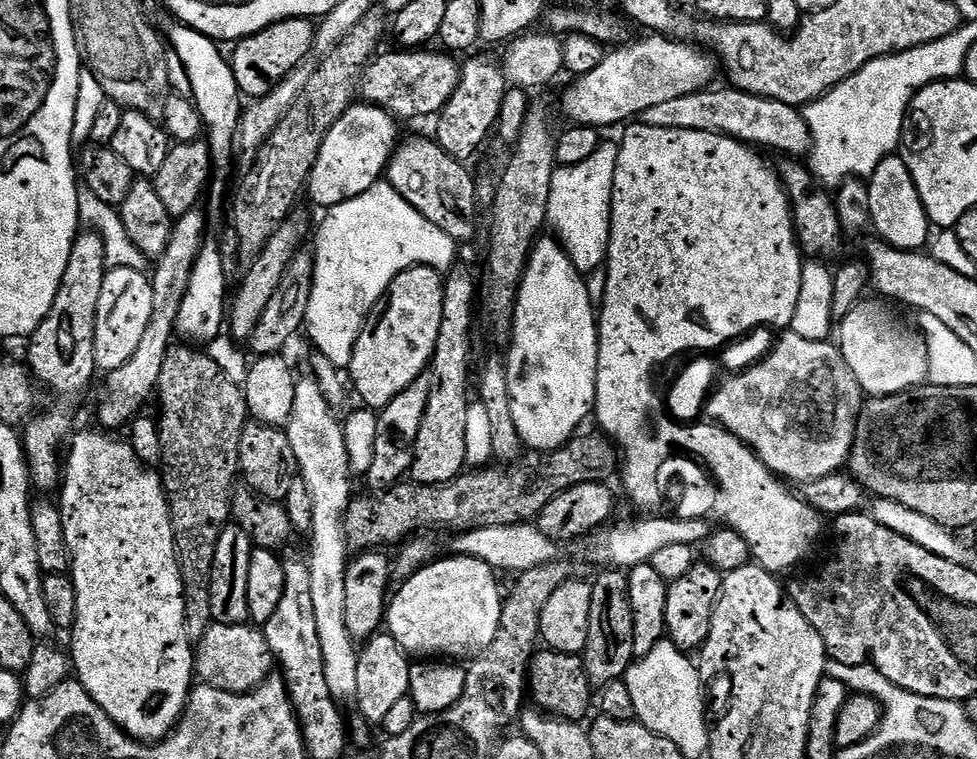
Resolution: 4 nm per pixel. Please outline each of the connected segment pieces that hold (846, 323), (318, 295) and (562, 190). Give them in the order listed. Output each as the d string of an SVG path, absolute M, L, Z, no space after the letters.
M861 299L838 324L839 350L846 358L846 366L854 370L860 389L869 397L889 396L925 383L928 380L928 343L923 335L884 308L883 299L868 299Z
M387 182L375 184L370 190L358 194L358 198L350 198L338 206L327 209L324 221L320 229L315 229L316 248L314 247L314 259L316 269L312 279L310 300L306 310L306 333L312 339L315 351L328 359L338 369L346 370L350 366L350 358L354 354L354 342L362 330L364 321L373 308L380 303L384 291L394 282L398 274L402 274L407 268L423 266L437 270L448 270L457 263L457 241L450 238L434 222L430 222L402 194L398 194Z
M601 142L598 150L586 158L586 162L578 162L578 166L557 167L550 182L550 206L548 207L547 227L553 228L555 239L560 241L564 252L572 265L581 272L589 274L595 268L603 269L608 258L608 243L612 229L612 191L614 190L614 170L618 166L619 143Z

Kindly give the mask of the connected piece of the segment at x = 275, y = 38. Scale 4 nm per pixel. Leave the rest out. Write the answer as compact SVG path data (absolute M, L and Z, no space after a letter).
M308 18L279 20L253 36L235 41L236 48L230 52L230 63L236 84L248 98L270 94L288 75L312 56L312 43L316 37L316 24Z

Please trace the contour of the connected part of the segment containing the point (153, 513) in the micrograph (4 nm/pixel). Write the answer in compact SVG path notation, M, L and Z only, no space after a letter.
M108 430L96 432L77 431L66 448L66 463L62 468L62 483L58 489L58 507L62 518L62 530L66 534L66 546L70 557L70 575L78 598L76 621L72 623L72 648L70 659L75 679L102 706L102 710L119 726L127 736L141 742L159 742L180 722L184 708L188 704L188 693L194 687L194 646L186 638L184 621L184 587L180 564L176 560L176 533L172 531L172 515L168 509L168 496L164 493L161 473L155 467L144 464L134 454L127 439L119 440L119 435Z

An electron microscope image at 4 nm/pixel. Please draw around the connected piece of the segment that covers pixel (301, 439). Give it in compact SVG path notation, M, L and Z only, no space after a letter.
M304 378L297 379L296 393L294 394L294 410L290 414L288 423L286 425L286 431L290 438L290 446L294 449L294 458L296 459L296 467L298 469L299 479L306 482L306 486L310 490L310 498L312 499L312 509L314 510L314 518L312 519L312 530L310 533L310 539L312 539L312 556L307 557L308 566L310 568L310 594L314 597L314 619L318 621L318 642L322 642L322 662L324 663L324 669L326 670L326 686L330 686L330 694L333 700L337 702L355 701L358 694L358 644L357 641L352 639L350 630L346 630L346 578L344 577L345 570L348 569L348 562L350 559L350 553L348 550L348 544L344 541L344 511L348 508L349 501L352 500L354 495L354 489L348 479L350 479L350 473L348 470L348 455L346 454L346 438L344 437L344 426L341 417L335 416L333 405L329 404L326 397L324 397L324 391L321 390L320 385L316 383L315 379Z

